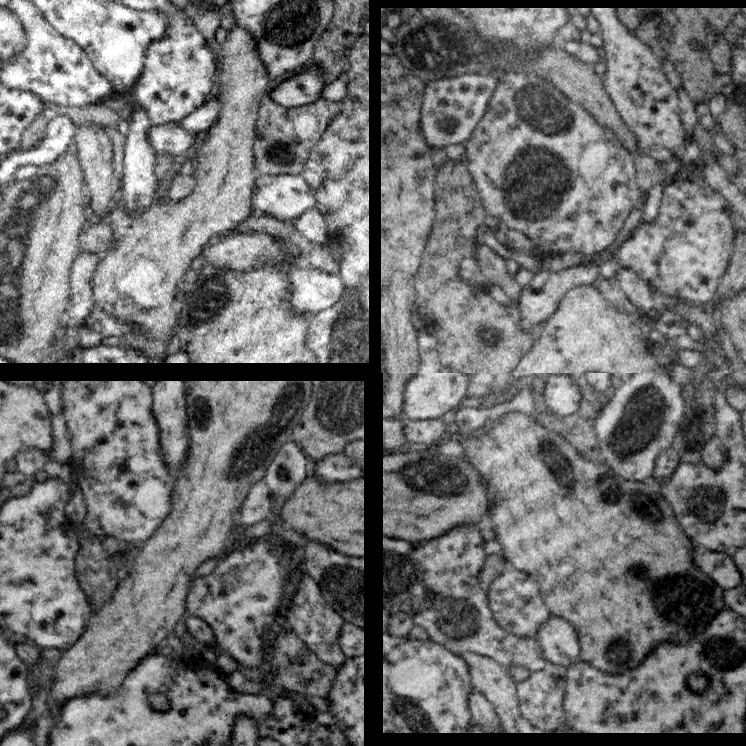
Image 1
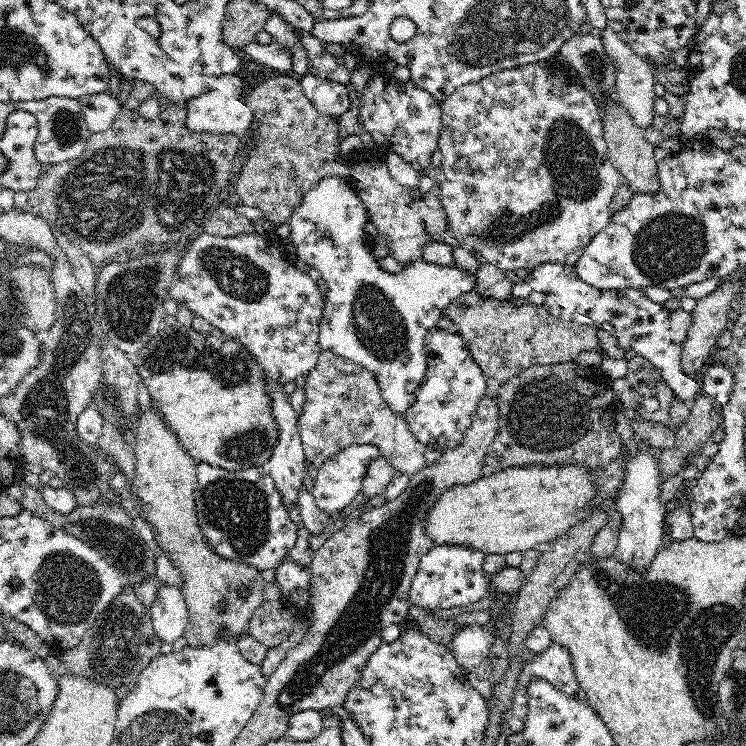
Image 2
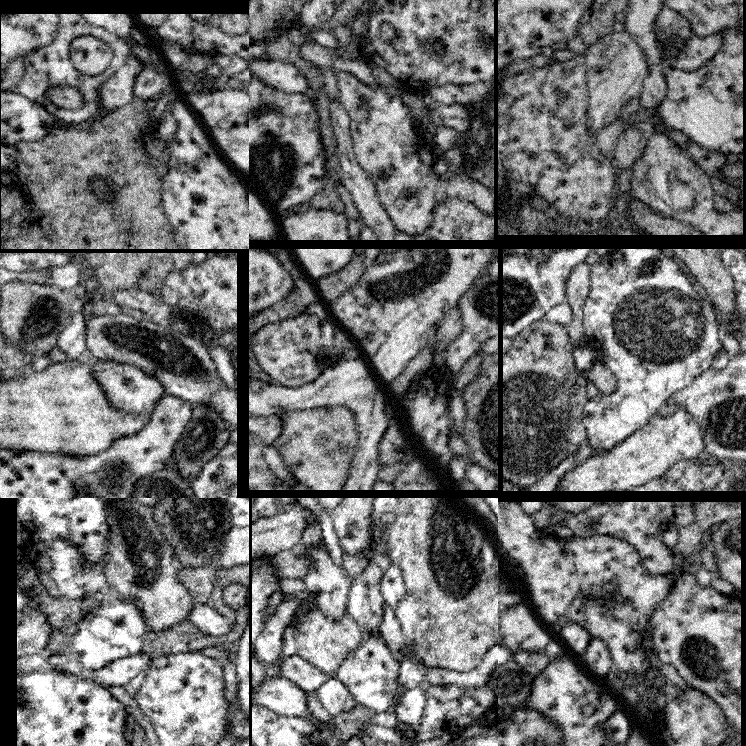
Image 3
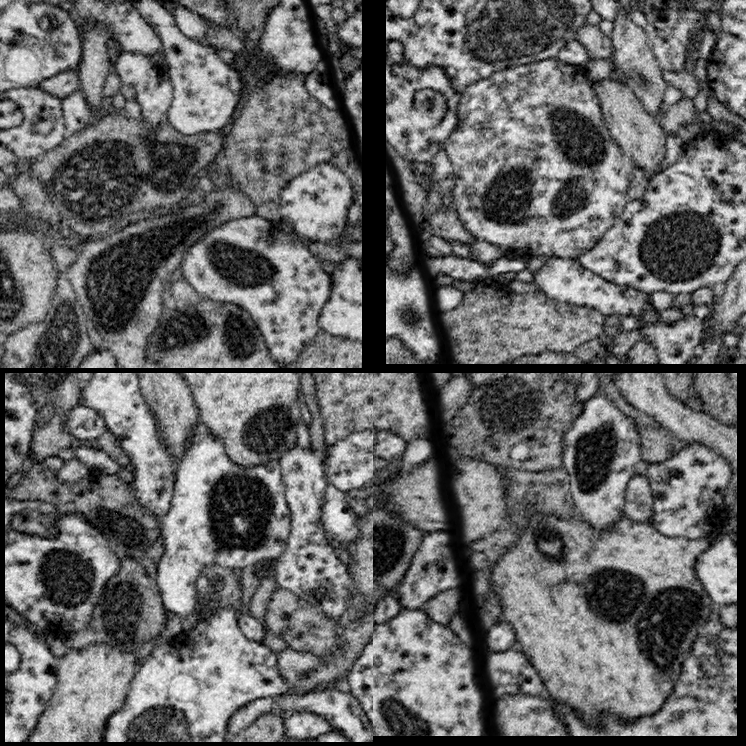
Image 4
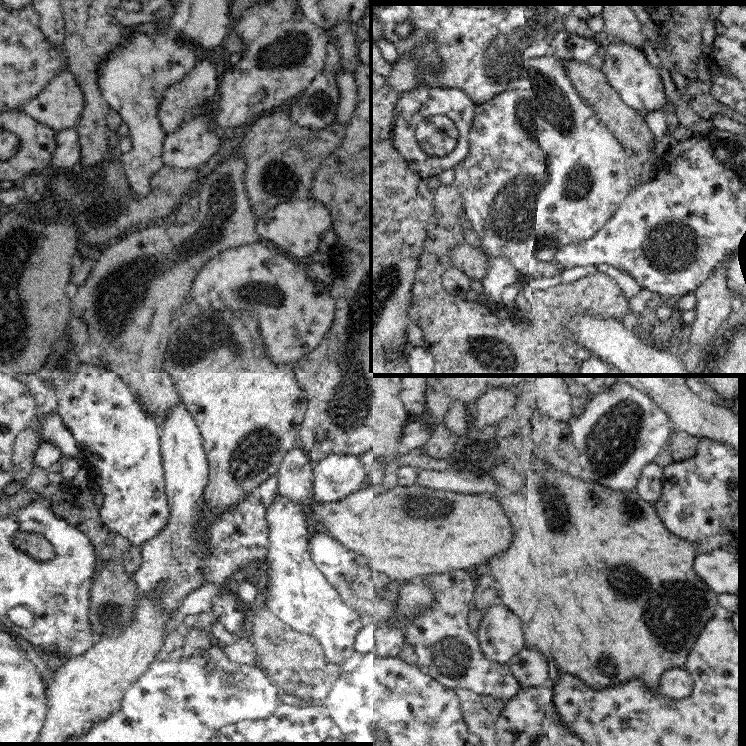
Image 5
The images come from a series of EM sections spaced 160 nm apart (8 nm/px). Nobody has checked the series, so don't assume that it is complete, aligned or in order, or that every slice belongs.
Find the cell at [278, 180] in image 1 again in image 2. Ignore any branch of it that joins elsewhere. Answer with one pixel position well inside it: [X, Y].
[379, 319]

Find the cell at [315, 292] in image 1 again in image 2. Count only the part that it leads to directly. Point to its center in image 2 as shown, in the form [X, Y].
[242, 285]

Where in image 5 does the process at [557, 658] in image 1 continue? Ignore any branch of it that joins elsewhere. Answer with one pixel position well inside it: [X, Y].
[531, 669]

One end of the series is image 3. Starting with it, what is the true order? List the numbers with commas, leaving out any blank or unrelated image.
3, 2, 4, 5, 1

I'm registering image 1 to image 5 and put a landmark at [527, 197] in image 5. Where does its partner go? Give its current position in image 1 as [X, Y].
[534, 183]

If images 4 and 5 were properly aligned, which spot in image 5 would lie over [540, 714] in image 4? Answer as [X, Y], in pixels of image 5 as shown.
[561, 709]

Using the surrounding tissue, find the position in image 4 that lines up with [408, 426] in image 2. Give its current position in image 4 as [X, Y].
[413, 403]

